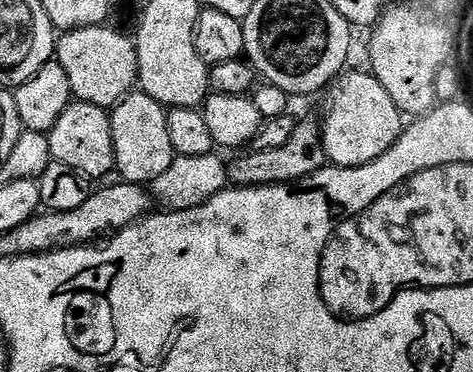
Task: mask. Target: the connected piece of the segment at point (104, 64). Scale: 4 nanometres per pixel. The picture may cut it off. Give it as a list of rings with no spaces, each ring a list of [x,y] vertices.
[[[110,24],[65,31],[56,42],[56,60],[68,75],[71,95],[80,102],[113,108],[138,86],[138,48],[135,39],[113,30]]]

